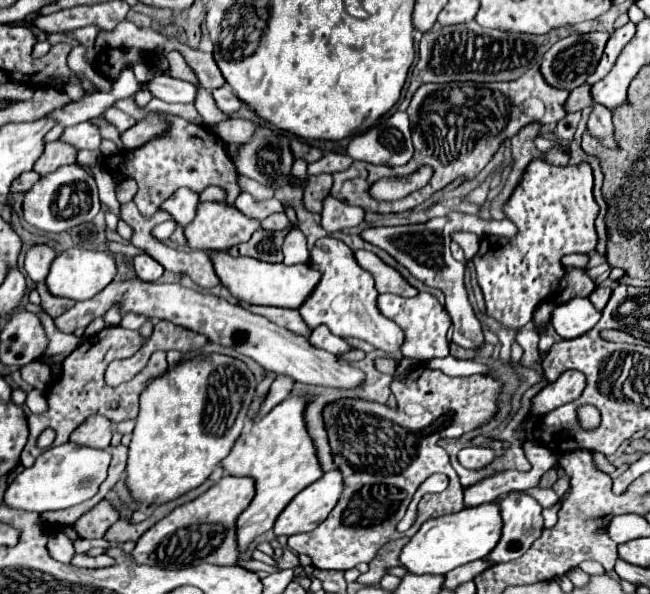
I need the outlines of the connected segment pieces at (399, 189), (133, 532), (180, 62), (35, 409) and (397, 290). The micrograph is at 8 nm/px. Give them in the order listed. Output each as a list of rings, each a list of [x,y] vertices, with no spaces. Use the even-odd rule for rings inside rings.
[[[421,167],[419,171],[413,173],[413,177],[405,177],[405,179],[385,179],[385,181],[377,181],[371,187],[371,195],[377,197],[379,201],[393,201],[393,199],[401,199],[405,195],[409,195],[411,191],[421,189],[429,179],[431,179],[431,169],[429,167]]]
[[[153,515],[149,519],[145,519],[143,523],[137,523],[137,525],[131,525],[129,521],[117,521],[115,525],[109,527],[109,531],[105,533],[105,539],[111,541],[111,543],[125,543],[125,541],[137,541],[149,527],[151,527],[151,521],[159,521],[159,519],[153,519]]]
[[[179,51],[169,53],[169,55],[167,55],[167,61],[169,61],[169,71],[167,71],[167,73],[169,73],[171,77],[175,77],[175,79],[183,79],[183,81],[189,81],[189,83],[199,85],[195,73],[187,67],[187,63],[185,63],[185,59],[183,59],[183,55],[181,55]]]
[[[31,389],[31,391],[27,393],[27,399],[25,399],[25,407],[27,407],[31,413],[35,413],[35,415],[43,413],[43,411],[47,409],[47,401],[45,401],[45,395],[43,395],[41,391],[37,391],[37,389]]]
[[[355,255],[355,259],[359,261],[363,269],[367,269],[367,273],[373,275],[375,289],[379,293],[395,293],[395,295],[407,298],[418,294],[418,290],[411,287],[399,271],[383,263],[377,255]]]

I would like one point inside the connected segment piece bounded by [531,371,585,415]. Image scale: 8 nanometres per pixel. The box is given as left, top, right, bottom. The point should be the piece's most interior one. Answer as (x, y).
(570, 384)

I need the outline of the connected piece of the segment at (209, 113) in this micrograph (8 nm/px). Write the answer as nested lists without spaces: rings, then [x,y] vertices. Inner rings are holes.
[[[199,85],[199,97],[195,97],[195,107],[197,107],[197,111],[199,111],[199,115],[203,117],[205,123],[219,123],[219,121],[229,119],[223,111],[217,109],[217,105],[211,97],[211,91],[203,89],[201,85]]]

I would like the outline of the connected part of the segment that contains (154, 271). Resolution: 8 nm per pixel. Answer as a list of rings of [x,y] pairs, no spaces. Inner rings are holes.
[[[137,255],[133,257],[133,265],[137,271],[137,277],[141,281],[157,281],[163,275],[163,267],[149,255]]]

